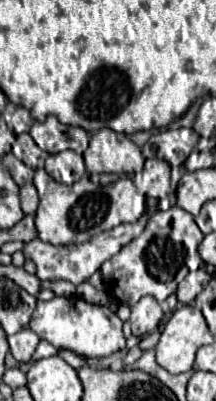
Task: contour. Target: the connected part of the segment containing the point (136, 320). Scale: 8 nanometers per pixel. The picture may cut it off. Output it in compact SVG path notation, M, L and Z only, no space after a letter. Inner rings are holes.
M152 296L140 298L140 300L132 306L132 314L130 314L132 334L138 336L138 338L144 336L144 334L150 334L152 330L158 328L162 316L164 316L164 312L162 312L160 304L156 302L156 298L152 298Z

